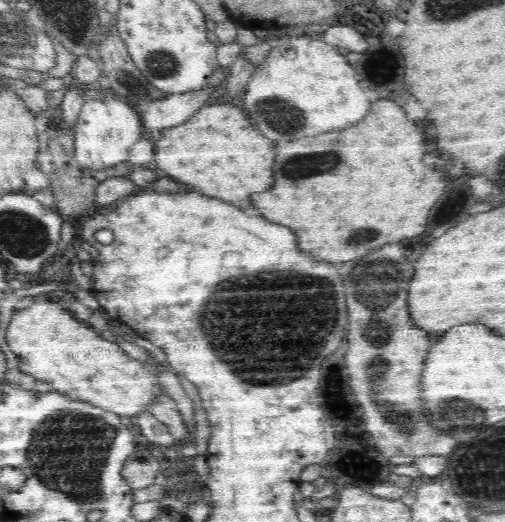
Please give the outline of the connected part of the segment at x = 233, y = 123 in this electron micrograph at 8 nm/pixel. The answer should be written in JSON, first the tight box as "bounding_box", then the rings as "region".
{"bounding_box":[154,95,273,207],"region":[[[219,95],[194,113],[185,123],[165,128],[154,142],[154,159],[165,175],[191,185],[207,197],[219,197],[237,207],[249,207],[249,197],[273,187],[273,141],[253,127],[239,102],[221,100]]]}

